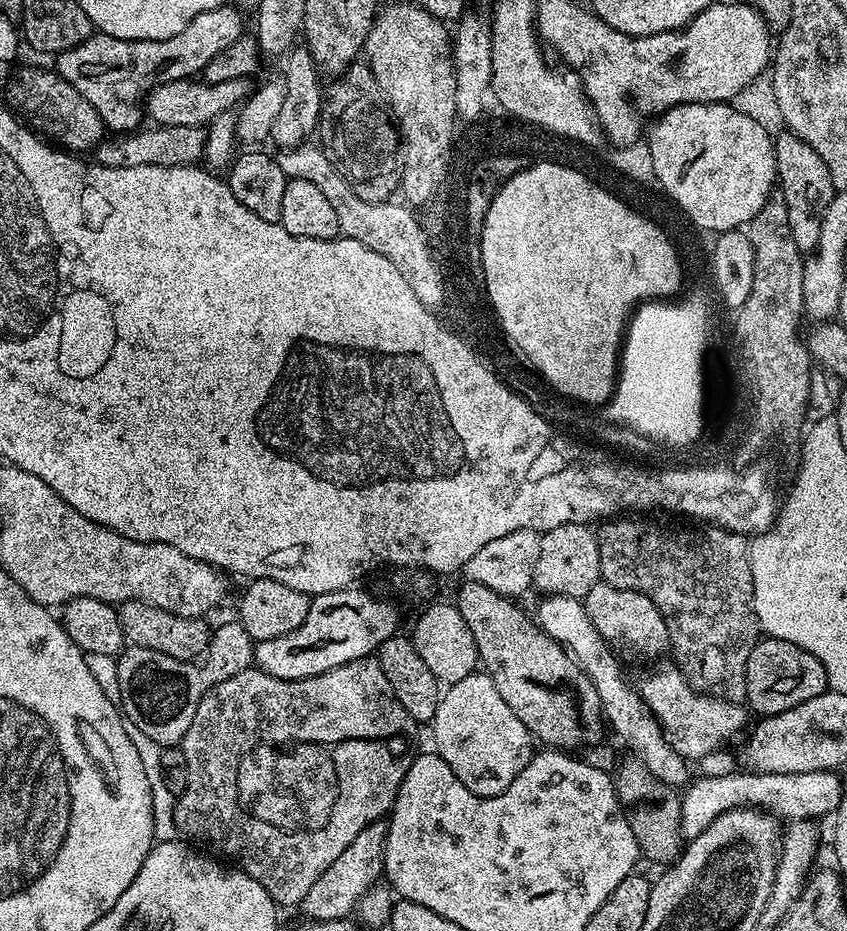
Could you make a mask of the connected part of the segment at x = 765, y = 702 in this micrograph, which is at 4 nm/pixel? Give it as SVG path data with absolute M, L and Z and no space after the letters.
M769 636L759 640L754 650L750 650L750 658L746 662L746 704L757 717L794 710L794 706L810 702L810 698L818 698L818 694L827 691L828 675L822 662L818 662L814 654L802 650L802 646Z

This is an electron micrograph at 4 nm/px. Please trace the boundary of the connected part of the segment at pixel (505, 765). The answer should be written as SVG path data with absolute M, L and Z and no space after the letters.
M483 670L472 672L462 682L443 689L438 710L430 721L436 739L434 751L454 770L458 782L479 796L502 794L532 760L534 737L518 714L506 706L498 686Z

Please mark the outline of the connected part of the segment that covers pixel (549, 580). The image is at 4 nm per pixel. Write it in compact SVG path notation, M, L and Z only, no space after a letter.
M567 524L551 528L540 538L538 562L532 575L533 585L549 596L569 596L583 601L590 586L601 583L597 533L587 524Z

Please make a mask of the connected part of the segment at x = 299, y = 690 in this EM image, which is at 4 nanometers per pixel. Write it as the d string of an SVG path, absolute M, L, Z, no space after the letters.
M375 655L354 658L346 662L346 666L338 666L334 670L326 670L322 674L301 680L274 678L258 667L248 667L241 673L218 682L206 693L194 713L194 722L190 722L190 730L186 730L182 749L186 766L189 767L189 777L186 778L186 788L176 796L176 808L173 810L179 835L192 842L201 840L202 843L209 844L213 853L221 852L216 853L221 857L229 856L224 858L241 872L257 880L277 905L303 905L310 886L314 886L314 882L318 882L318 878L326 874L327 868L337 860L338 854L342 854L342 850L346 850L346 846L350 846L350 842L354 842L354 838L358 838L358 834L362 834L368 824L384 820L391 812L402 786L402 778L412 765L412 739L416 736L416 729L417 722L412 720L410 714L406 714L406 706L402 706L402 702L394 698L394 690L386 679L386 674L382 674L382 666Z

